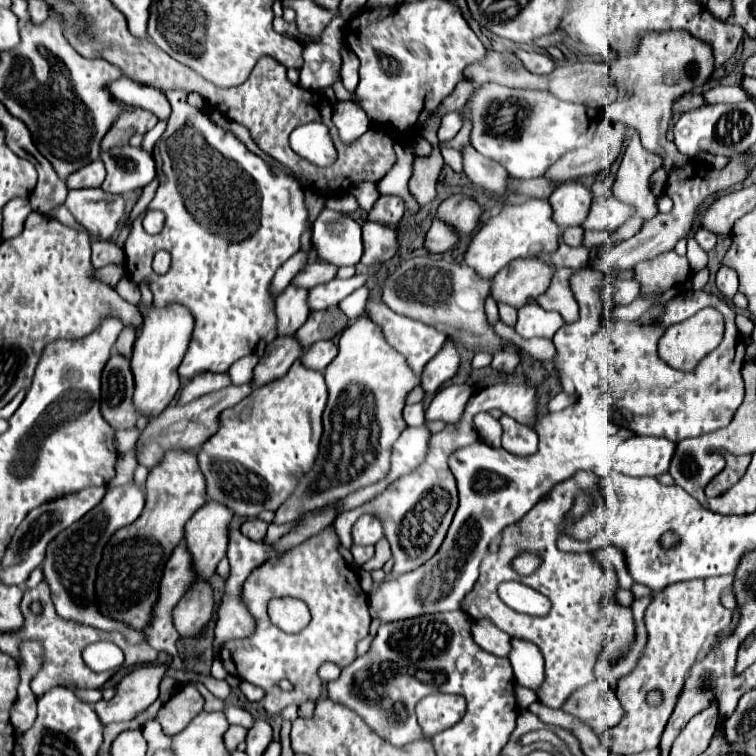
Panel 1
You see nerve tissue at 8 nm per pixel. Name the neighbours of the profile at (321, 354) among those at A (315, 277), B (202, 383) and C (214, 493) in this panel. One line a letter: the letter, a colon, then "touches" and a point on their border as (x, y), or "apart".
A: apart
B: apart
C: touches (308, 367)

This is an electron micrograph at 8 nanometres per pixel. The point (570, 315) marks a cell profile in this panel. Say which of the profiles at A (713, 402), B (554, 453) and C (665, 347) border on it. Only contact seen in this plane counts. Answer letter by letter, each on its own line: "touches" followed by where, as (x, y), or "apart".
A: touches (574, 298)
B: apart
C: apart

